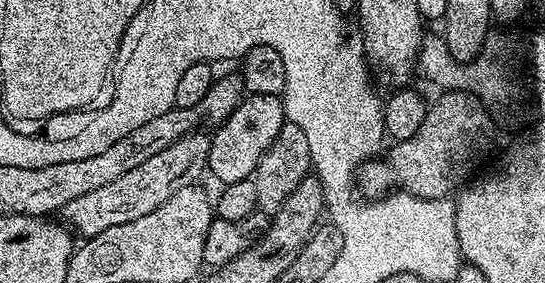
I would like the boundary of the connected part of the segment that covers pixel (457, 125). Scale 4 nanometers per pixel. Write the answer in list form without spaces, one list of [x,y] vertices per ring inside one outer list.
[[[444,92],[441,95],[436,103],[429,105],[424,126],[416,137],[395,143],[393,150],[387,151],[388,158],[380,156],[360,167],[358,190],[365,199],[376,200],[395,190],[419,198],[448,198],[483,164],[484,157],[492,150],[497,126],[488,107],[475,94]]]

